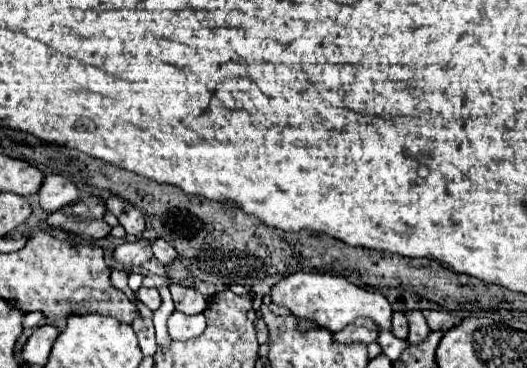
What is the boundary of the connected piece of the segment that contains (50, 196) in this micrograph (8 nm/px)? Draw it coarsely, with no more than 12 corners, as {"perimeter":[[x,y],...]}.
{"perimeter":[[49,173],[39,189],[39,203],[53,213],[79,201],[75,183]]}

